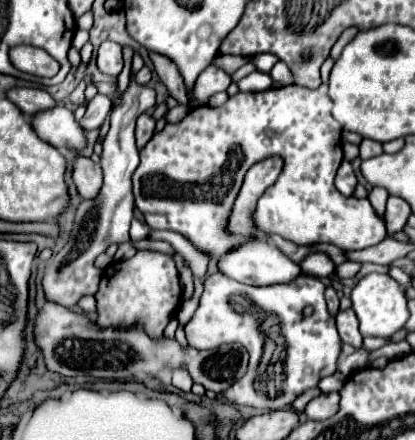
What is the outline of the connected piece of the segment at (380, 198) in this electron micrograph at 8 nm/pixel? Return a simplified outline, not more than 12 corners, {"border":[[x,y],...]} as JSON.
{"border":[[372,188],[368,200],[384,220],[388,192]]}

